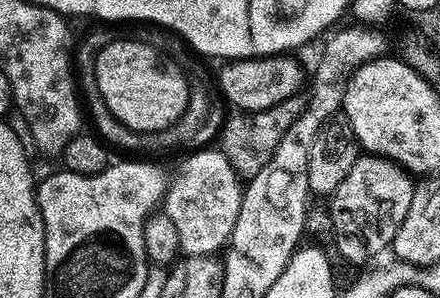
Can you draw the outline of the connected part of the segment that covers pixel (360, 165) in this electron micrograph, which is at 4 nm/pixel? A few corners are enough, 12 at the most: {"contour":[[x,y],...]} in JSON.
{"contour":[[357,156],[328,205],[336,249],[367,266],[391,246],[413,180]]}

